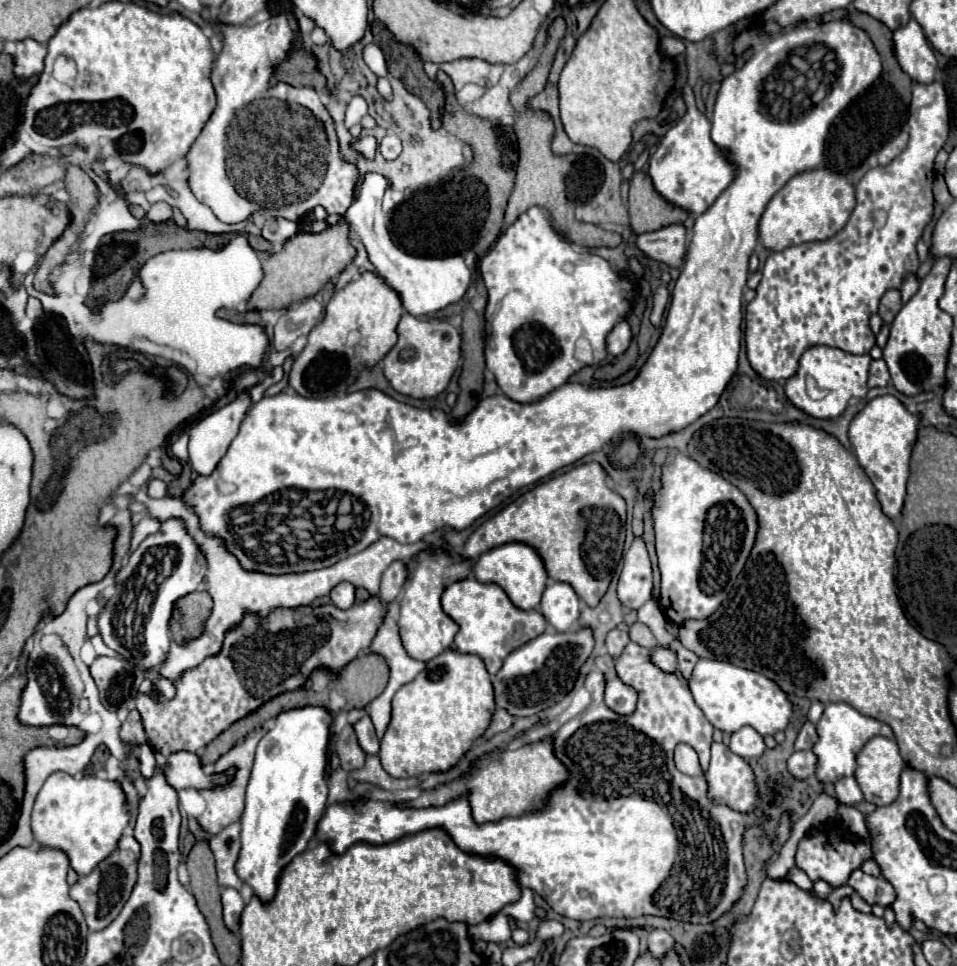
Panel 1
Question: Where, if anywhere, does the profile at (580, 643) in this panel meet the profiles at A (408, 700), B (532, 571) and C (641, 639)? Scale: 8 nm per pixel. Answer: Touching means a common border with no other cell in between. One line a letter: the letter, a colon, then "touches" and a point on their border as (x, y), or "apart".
A: touches (493, 691)
B: apart
C: apart

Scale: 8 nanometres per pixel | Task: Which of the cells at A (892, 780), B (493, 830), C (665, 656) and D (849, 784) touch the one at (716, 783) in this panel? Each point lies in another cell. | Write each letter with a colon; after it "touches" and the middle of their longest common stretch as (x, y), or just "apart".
A: apart
B: touches (720, 804)
C: apart
D: apart

